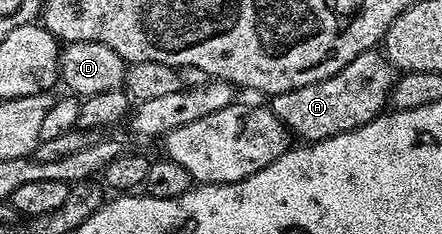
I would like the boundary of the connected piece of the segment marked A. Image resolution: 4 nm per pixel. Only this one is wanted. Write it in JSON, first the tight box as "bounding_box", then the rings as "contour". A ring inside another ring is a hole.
{"bounding_box":[270,50,394,141],"contour":[[[379,50],[363,51],[338,73],[317,83],[302,85],[293,91],[273,95],[270,106],[273,113],[300,141],[319,141],[341,135],[376,119],[389,106],[394,68]]]}

